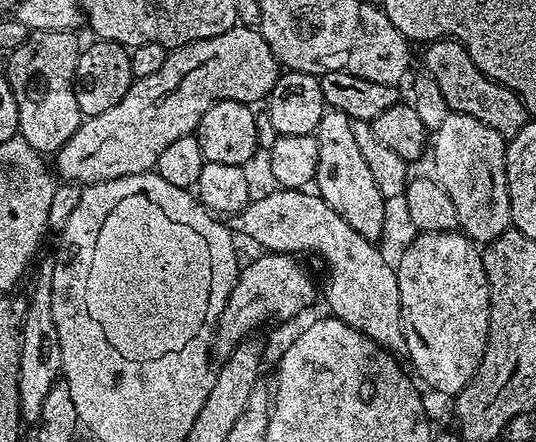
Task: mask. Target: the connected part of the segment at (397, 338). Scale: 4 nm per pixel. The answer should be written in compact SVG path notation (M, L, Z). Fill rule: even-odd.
M275 188L272 194L267 194L264 198L256 197L254 200L248 202L246 208L239 214L232 214L229 218L229 226L236 235L247 233L257 245L263 246L264 251L270 252L272 254L294 254L298 255L299 250L312 250L317 257L323 258L323 262L328 266L331 271L327 274L327 283L322 283L321 294L327 297L327 302L331 305L330 313L336 318L340 318L345 324L349 324L353 329L360 330L365 336L369 336L375 341L378 346L384 346L386 350L390 350L392 354L399 356L404 353L407 349L405 344L405 336L403 335L403 321L399 313L401 312L401 292L399 291L399 275L397 273L396 267L391 266L387 263L387 258L378 250L376 243L372 239L361 236L361 232L357 232L353 228L349 228L349 224L345 224L345 220L341 220L341 216L337 212L333 212L333 208L329 208L329 204L325 204L325 200L320 198L318 193L310 192L311 194L306 194L308 191L306 189L300 188L298 190L288 190L286 188Z

